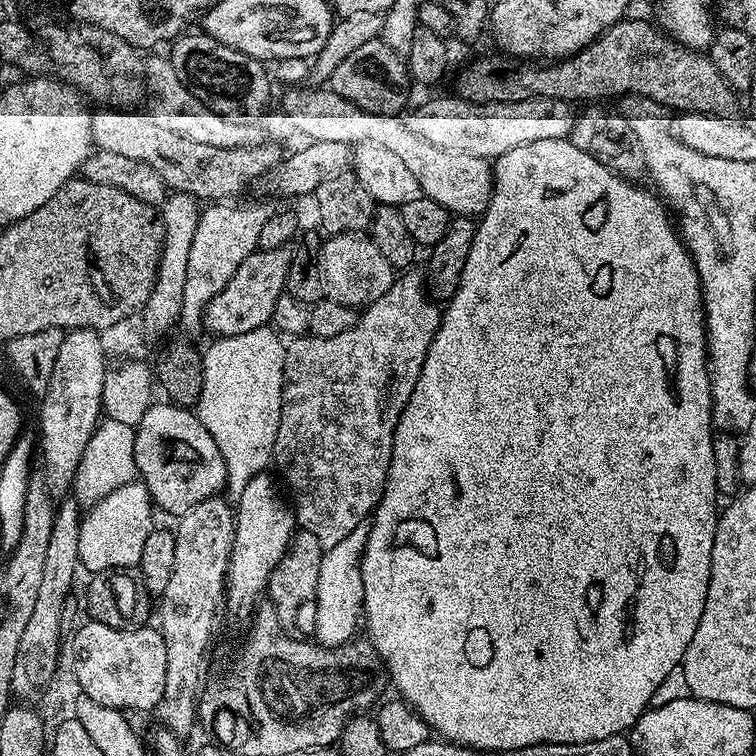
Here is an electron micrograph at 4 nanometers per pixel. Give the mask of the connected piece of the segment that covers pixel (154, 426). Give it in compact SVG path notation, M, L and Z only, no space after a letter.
M171 402L153 403L134 428L134 458L139 479L160 512L179 518L204 499L215 497L228 482L226 462L195 411Z

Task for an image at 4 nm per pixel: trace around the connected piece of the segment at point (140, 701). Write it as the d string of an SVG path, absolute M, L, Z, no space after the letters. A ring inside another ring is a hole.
M96 620L85 623L72 640L79 691L94 702L102 702L102 706L129 713L159 709L162 690L166 690L166 642L159 627L114 629Z

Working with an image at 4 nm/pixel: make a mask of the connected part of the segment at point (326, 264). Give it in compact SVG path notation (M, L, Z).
M338 232L329 235L320 246L320 277L324 283L327 299L344 304L347 308L363 309L373 304L386 290L390 290L394 279L394 270L386 258L382 258L382 250L374 246L374 242L359 232Z

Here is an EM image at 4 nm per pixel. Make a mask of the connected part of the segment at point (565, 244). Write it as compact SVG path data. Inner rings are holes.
M565 138L565 139L563 139L563 140L539 140L539 141L538 141L538 142L526 142L526 146L514 146L514 150L506 150L506 154L502 154L502 155L501 155L501 156L497 156L497 157L495 157L495 160L494 160L494 171L493 171L493 173L492 173L492 201L490 201L490 202L489 202L489 203L488 203L488 208L487 208L487 209L486 209L486 210L485 210L485 212L483 212L483 213L482 213L482 215L481 215L481 216L480 216L480 217L479 217L479 220L478 220L478 223L477 223L477 225L476 225L476 233L475 233L475 234L474 234L474 246L470 246L470 254L469 254L469 255L468 255L468 257L467 257L467 258L466 258L466 270L462 270L462 278L461 278L461 279L460 279L460 285L459 285L459 286L458 286L458 290L457 290L457 291L456 291L456 293L454 293L454 295L452 295L452 298L451 298L451 300L449 300L449 301L447 301L447 304L446 304L446 307L445 307L445 308L444 308L444 309L443 309L443 312L442 312L442 315L441 315L441 318L440 318L440 325L439 325L439 326L438 326L438 330L437 330L437 331L436 331L436 333L435 333L435 334L434 334L434 342L430 342L430 350L429 350L429 351L428 351L428 353L427 353L427 354L426 354L426 362L425 362L425 363L424 363L424 365L423 365L423 366L422 366L422 374L418 374L418 382L417 382L417 383L416 383L416 385L415 385L415 386L414 386L414 390L413 390L413 391L412 391L412 393L411 393L411 394L410 394L410 398L409 398L409 399L408 399L408 401L407 401L407 402L406 402L406 406L405 406L405 407L404 407L404 409L403 409L403 410L402 410L402 414L401 414L401 415L400 415L400 417L399 417L399 418L398 418L398 422L397 422L397 423L396 423L396 429L395 429L395 430L394 430L394 442L393 442L393 443L392 443L392 457L391 457L391 458L390 458L390 466L389 466L389 467L388 467L388 481L387 481L387 482L385 482L385 484L384 484L384 494L383 494L383 496L381 496L381 498L380 498L380 503L379 503L379 504L377 504L377 505L376 505L376 510L375 510L375 512L373 512L373 513L372 513L372 515L371 515L371 517L370 517L370 527L369 527L369 530L368 530L368 541L367 541L367 542L366 542L366 550L365 550L365 551L364 551L364 557L363 557L363 558L362 558L362 562L361 562L361 563L360 563L360 569L361 569L361 570L362 570L362 586L363 586L363 587L364 587L364 615L363 615L363 619L364 619L364 620L365 620L365 621L366 621L366 628L367 628L367 624L368 624L368 632L366 632L366 636L367 636L367 639L369 639L369 640L371 640L371 642L372 642L372 645L374 645L374 646L375 646L375 647L376 647L376 652L377 652L377 654L378 654L378 655L380 655L380 659L381 659L381 660L383 660L383 661L384 661L384 666L385 666L385 669L386 669L386 672L387 672L387 675L388 675L388 676L389 676L389 677L391 677L391 676L393 676L393 674L394 674L394 673L395 673L395 672L440 672L440 674L444 674L444 676L446 676L446 678L448 678L448 686L397 686L397 688L395 688L395 691L396 691L396 692L397 692L397 693L399 693L399 695L400 695L400 696L401 696L401 697L402 697L402 699L404 699L404 700L405 700L405 701L406 701L406 702L407 702L407 703L408 703L408 705L409 705L409 706L410 706L410 707L411 707L411 708L412 708L412 709L414 709L414 711L416 711L416 712L417 712L417 713L418 713L418 715L420 715L420 716L423 716L423 718L424 718L424 720L425 720L425 722L427 722L427 724L428 724L428 726L429 726L429 729L431 729L431 731L432 731L432 732L433 732L433 733L435 733L435 735L436 735L436 736L437 736L437 737L440 737L440 738L443 738L443 739L444 739L444 740L445 740L445 741L447 741L447 743L449 743L449 744L461 744L461 745L462 745L462 747L463 747L463 748L478 748L478 749L480 749L480 751L481 751L481 753L484 753L484 754L488 754L488 752L492 752L492 754L499 754L499 752L501 752L501 751L502 751L502 750L518 750L518 749L519 749L519 748L525 748L525 747L526 747L526 746L534 746L534 745L535 745L535 744L581 744L581 743L582 743L582 742L594 742L594 741L595 741L595 740L601 740L601 739L602 739L602 738L610 738L610 737L611 737L611 736L618 736L618 735L621 735L621 734L624 734L624 733L627 733L627 732L628 732L628 731L629 731L629 730L631 730L631 729L632 729L632 728L633 728L633 727L634 727L634 725L635 725L635 724L636 724L636 723L637 723L637 722L638 722L638 718L639 718L639 717L640 717L640 716L641 716L641 714L643 714L643 712L646 712L646 711L648 711L648 709L649 709L649 707L650 707L650 705L651 705L651 703L652 703L652 699L653 699L653 698L654 698L654 690L658 690L658 686L662 686L662 685L663 685L663 684L664 684L664 683L666 683L666 681L667 681L667 680L669 680L669 679L670 679L670 677L671 677L671 676L672 676L672 675L673 675L673 673L675 673L675 672L672 672L672 671L674 671L674 670L675 670L675 668L676 668L676 671L677 671L677 669L679 669L679 668L680 668L680 667L681 667L681 664L682 664L682 661L683 661L683 658L684 658L684 655L685 655L685 654L686 654L686 646L690 646L690 638L694 638L694 628L696 628L696 627L697 627L697 626L698 626L698 622L699 622L699 621L700 621L700 619L701 619L701 618L702 618L702 610L703 610L703 609L704 609L704 607L705 607L705 606L706 606L706 594L707 594L707 593L708 593L708 583L709 583L709 582L710 582L710 578L711 578L711 577L712 577L712 547L713 547L713 546L714 546L714 534L715 534L715 533L716 533L716 521L717 521L717 519L718 519L718 507L717 507L717 508L716 508L716 500L717 500L717 501L718 501L718 493L717 493L717 490L716 490L716 486L715 486L715 464L714 464L714 446L713 446L713 445L712 445L712 441L713 441L713 437L714 437L714 425L713 425L713 423L712 423L712 395L711 395L711 394L710 394L710 378L709 378L709 377L708 377L708 342L707 342L707 339L706 339L706 333L705 333L705 330L704 330L704 297L703 297L703 296L701 296L701 295L700 295L700 279L698 279L698 277L697 277L697 276L696 276L696 275L695 275L695 274L696 274L696 267L695 267L695 266L694 266L694 262L693 262L693 261L692 261L692 255L691 255L691 254L690 254L690 253L688 253L688 250L687 250L687 248L685 248L685 246L684 246L684 241L683 241L683 239L681 239L681 237L680 237L680 236L679 236L679 235L678 235L678 232L677 232L677 229L676 229L676 228L675 228L675 227L674 227L674 224L671 224L671 222L670 222L670 221L668 221L668 216L669 216L669 217L670 217L670 212L669 212L669 209L668 209L668 208L667 208L667 207L666 207L666 205L665 205L665 203L664 203L664 201L663 201L663 199L661 199L661 197L660 197L660 196L659 196L659 195L657 195L657 193L656 193L656 192L655 192L655 191L652 191L652 190L649 190L649 192L647 192L647 190L646 190L646 189L644 189L644 188L640 188L640 187L644 187L644 186L641 186L641 185L640 185L640 184L639 184L639 183L636 183L636 182L633 182L633 181L631 181L631 180L624 180L624 179L622 179L622 178L621 178L621 177L620 177L620 176L617 176L617 175L616 175L616 173L614 173L614 172L609 172L609 171L607 171L607 170L606 170L606 169L605 169L605 168L604 168L604 167L603 167L603 166L602 166L602 162L601 162L601 161L600 161L600 160L595 160L595 159L594 159L594 158L590 158L590 154L586 154L586 153L585 153L585 152L583 152L583 151L582 151L582 150L578 150L578 146L574 146L574 145L573 145L573 144L572 144L572 141L571 141L571 139L568 139L568 138Z

